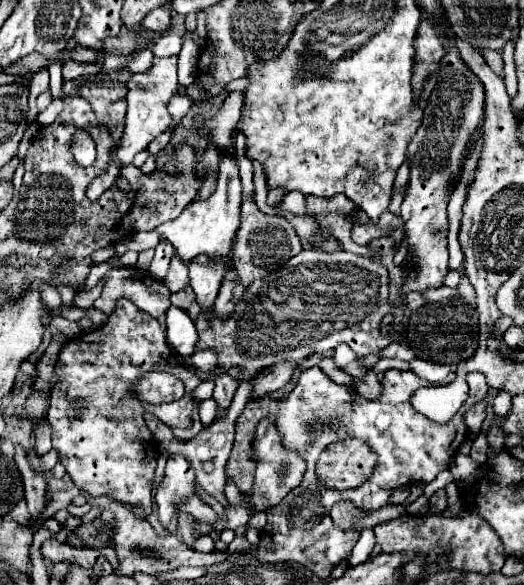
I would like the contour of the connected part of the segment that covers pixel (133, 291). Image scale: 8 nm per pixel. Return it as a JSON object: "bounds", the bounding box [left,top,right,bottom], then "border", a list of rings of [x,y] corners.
{"bounds":[93,268,171,318],"border":[[[115,268],[105,276],[103,294],[95,300],[93,308],[111,314],[115,310],[115,302],[127,298],[137,302],[137,308],[141,308],[145,314],[151,314],[151,318],[163,318],[171,306],[169,296],[171,292],[167,286],[147,270]]]}

